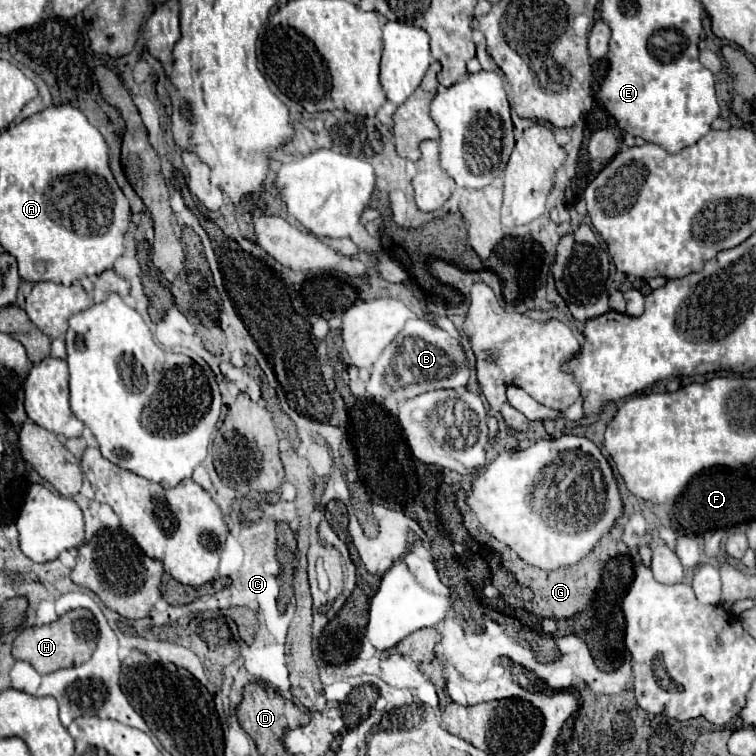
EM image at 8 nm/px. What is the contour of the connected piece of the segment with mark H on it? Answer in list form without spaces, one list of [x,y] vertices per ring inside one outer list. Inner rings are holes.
[[[67,612],[51,624],[25,628],[13,642],[13,658],[29,662],[39,674],[49,674],[59,668],[69,668],[69,666],[87,662],[87,658],[91,658],[91,654],[93,654],[93,648],[87,640],[83,640],[75,634],[73,620],[75,620],[75,612]]]

